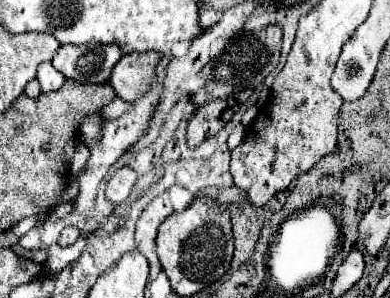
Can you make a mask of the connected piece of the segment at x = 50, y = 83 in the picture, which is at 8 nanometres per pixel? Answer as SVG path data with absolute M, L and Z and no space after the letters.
M42 62L40 70L38 70L38 82L42 86L42 92L50 92L50 90L58 90L64 84L64 74L60 74L50 62Z

